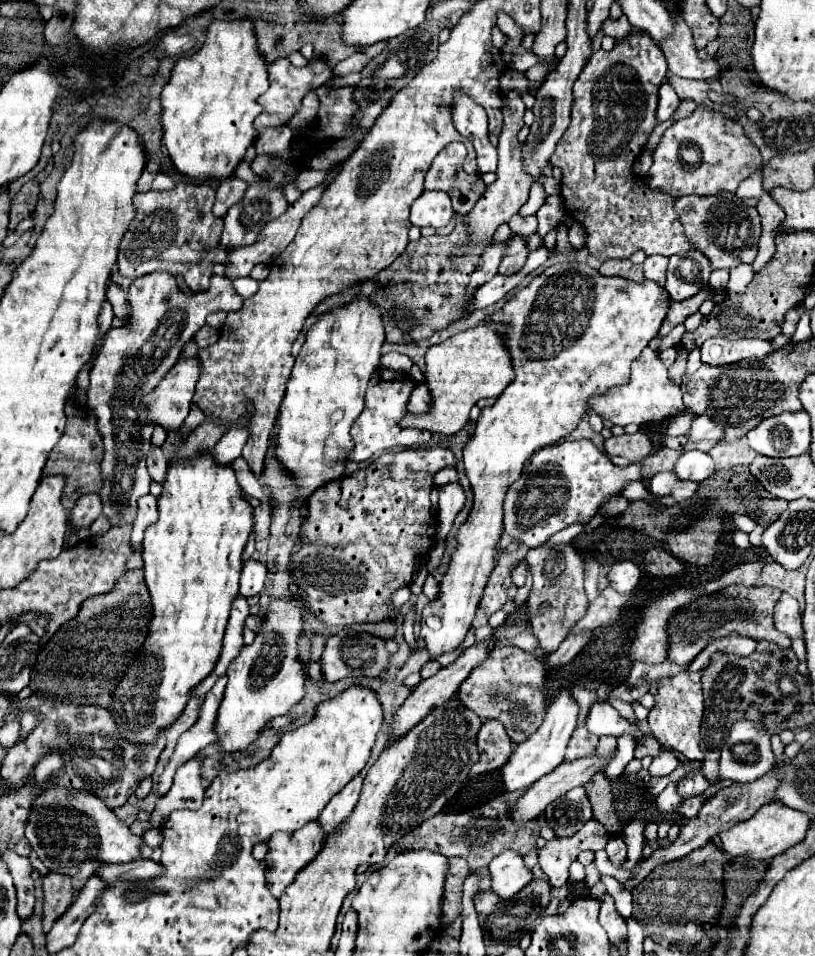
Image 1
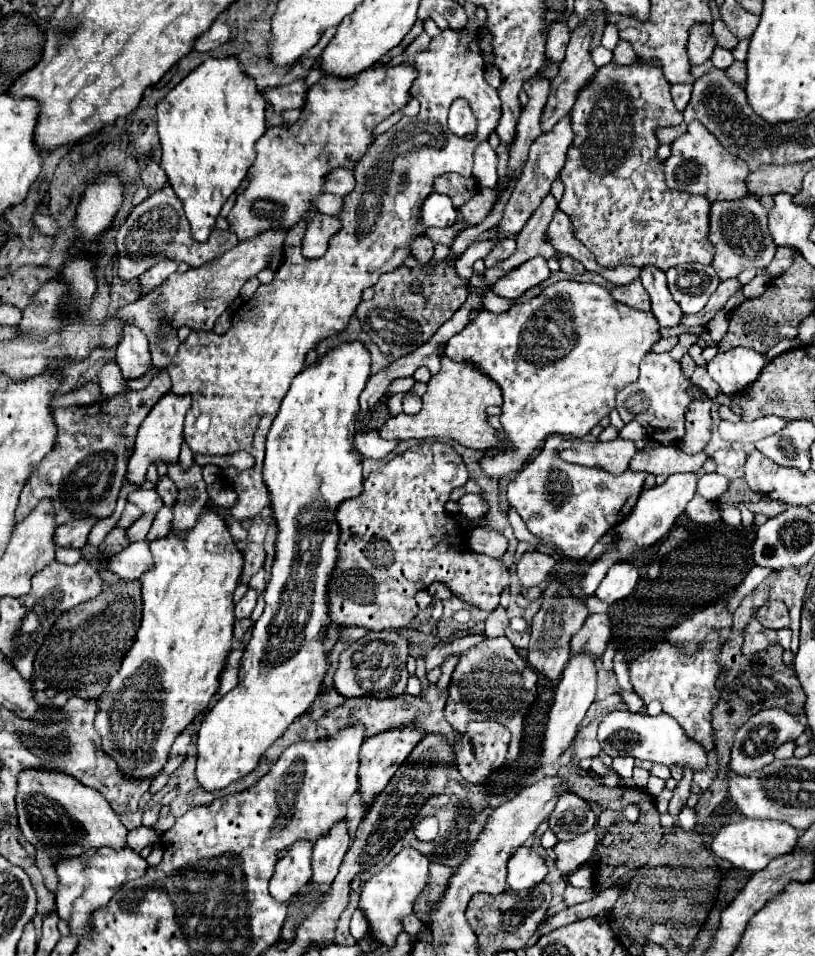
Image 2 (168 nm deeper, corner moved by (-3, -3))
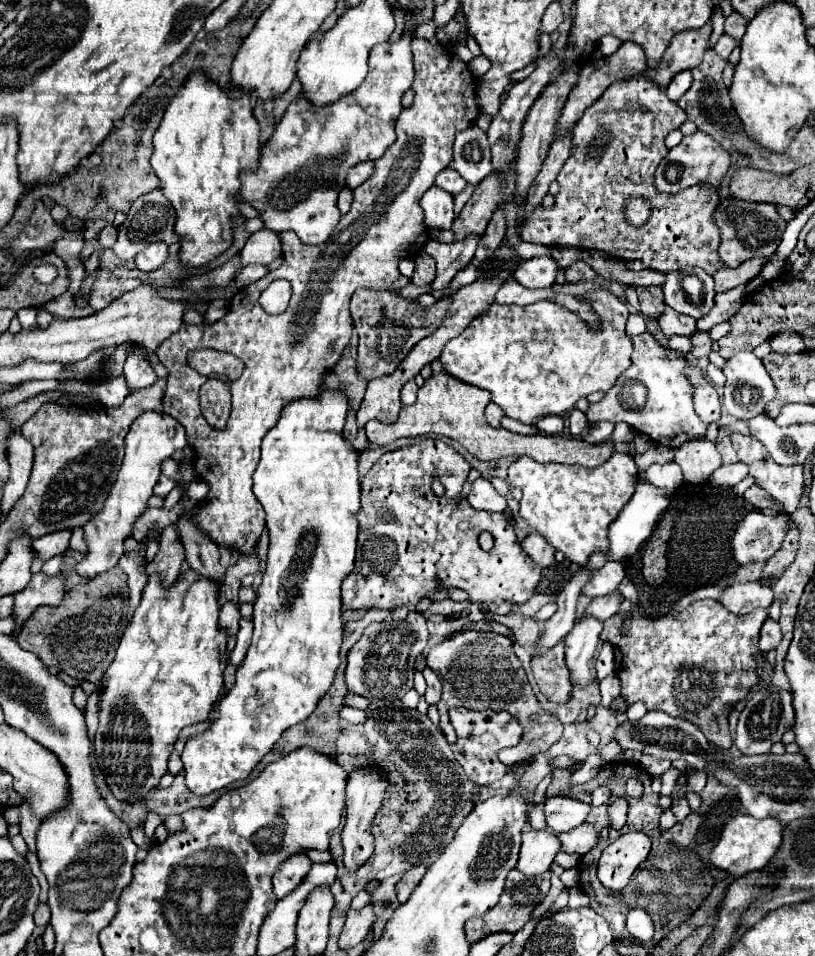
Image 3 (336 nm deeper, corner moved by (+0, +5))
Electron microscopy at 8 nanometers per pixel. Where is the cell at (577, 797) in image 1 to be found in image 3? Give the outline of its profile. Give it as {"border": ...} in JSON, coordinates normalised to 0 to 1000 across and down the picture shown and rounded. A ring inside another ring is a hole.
{"border":[[[679,833],[669,839],[669,856],[681,872],[698,870],[718,860],[725,843],[696,833]]]}

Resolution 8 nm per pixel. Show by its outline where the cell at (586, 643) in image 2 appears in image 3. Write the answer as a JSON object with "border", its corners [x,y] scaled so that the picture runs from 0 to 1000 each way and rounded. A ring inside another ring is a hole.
{"border":[[[752,619],[752,621],[740,623],[740,626],[728,626],[715,644],[728,644],[733,649],[745,649],[745,646],[757,642],[762,628],[764,628],[764,623],[760,619]]]}

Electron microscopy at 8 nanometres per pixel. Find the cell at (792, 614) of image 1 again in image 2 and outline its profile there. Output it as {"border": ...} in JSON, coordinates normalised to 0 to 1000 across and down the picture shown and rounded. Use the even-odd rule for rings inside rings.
{"border":[[[945,628],[937,634],[928,636],[925,646],[937,655],[937,657],[964,657],[969,653],[969,644],[967,644],[967,636],[960,630]]]}

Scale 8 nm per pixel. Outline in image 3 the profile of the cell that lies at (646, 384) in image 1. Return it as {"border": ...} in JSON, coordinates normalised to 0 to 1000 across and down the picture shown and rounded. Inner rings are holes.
{"border":[[[789,347],[777,351],[777,381],[760,395],[757,402],[742,412],[742,416],[733,423],[725,423],[720,429],[720,437],[725,444],[735,439],[747,441],[769,441],[784,454],[796,456],[796,460],[833,469],[845,460],[863,458],[865,444],[858,439],[850,429],[850,408],[853,404],[840,391],[840,374],[833,366],[823,366],[811,362],[799,347]]]}

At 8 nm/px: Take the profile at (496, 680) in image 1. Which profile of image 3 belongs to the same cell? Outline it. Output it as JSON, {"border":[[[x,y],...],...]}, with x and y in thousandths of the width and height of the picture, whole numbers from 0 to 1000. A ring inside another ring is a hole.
{"border":[[[563,661],[551,665],[539,676],[529,678],[524,684],[524,697],[544,713],[544,728],[536,736],[541,747],[541,764],[551,778],[558,778],[558,764],[551,753],[551,741],[573,738],[573,741],[598,741],[598,743],[620,743],[632,749],[642,759],[642,772],[632,782],[612,787],[612,795],[620,801],[632,797],[649,795],[661,787],[674,785],[691,767],[691,757],[679,747],[669,745],[647,711],[647,703],[639,697],[637,688],[629,682],[629,672],[622,665],[605,661]]]}

